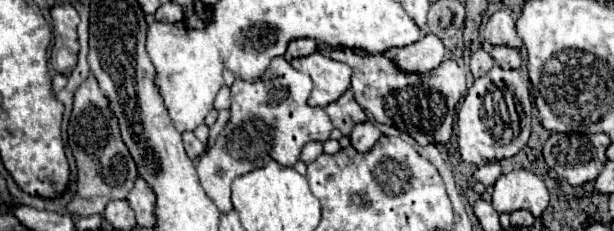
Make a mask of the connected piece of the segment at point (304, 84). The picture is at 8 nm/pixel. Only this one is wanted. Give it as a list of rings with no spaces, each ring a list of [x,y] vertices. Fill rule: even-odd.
[[[284,57],[274,59],[274,75],[264,75],[260,83],[248,83],[242,79],[234,81],[230,121],[214,147],[200,157],[196,167],[200,185],[222,213],[232,211],[228,193],[236,177],[254,171],[256,167],[264,167],[270,159],[284,167],[294,167],[306,143],[324,143],[330,139],[332,121],[322,107],[310,107],[306,103],[310,91],[312,79],[306,73],[296,71]]]

